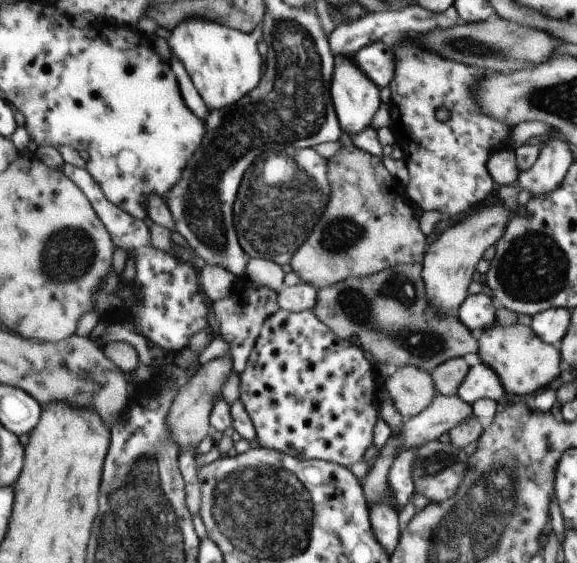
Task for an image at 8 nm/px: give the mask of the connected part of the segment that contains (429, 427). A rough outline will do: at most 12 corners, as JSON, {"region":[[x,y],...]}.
{"region":[[439,394],[417,416],[404,419],[401,449],[413,449],[463,423],[472,405]]}

